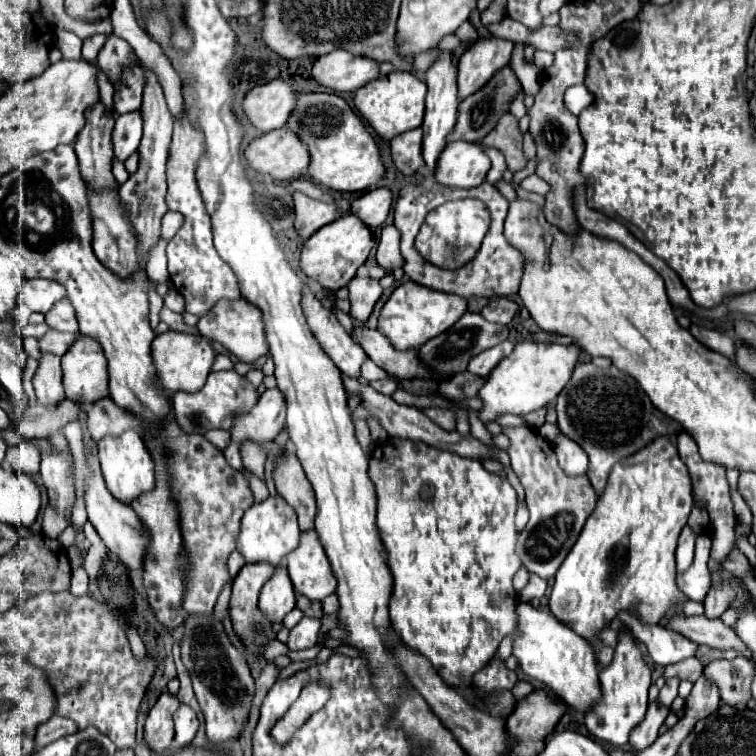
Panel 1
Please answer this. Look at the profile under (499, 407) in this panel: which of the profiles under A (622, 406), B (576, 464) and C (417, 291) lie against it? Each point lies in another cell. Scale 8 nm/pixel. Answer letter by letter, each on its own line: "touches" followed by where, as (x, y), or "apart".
A: touches (567, 382)
B: apart
C: apart

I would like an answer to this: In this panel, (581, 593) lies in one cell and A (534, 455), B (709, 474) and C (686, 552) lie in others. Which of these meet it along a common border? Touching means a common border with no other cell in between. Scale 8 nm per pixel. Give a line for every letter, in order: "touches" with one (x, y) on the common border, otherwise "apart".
A: touches (576, 539)
B: touches (687, 469)
C: touches (676, 547)

